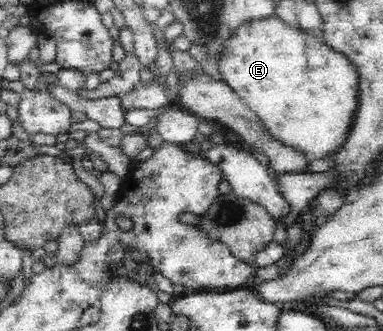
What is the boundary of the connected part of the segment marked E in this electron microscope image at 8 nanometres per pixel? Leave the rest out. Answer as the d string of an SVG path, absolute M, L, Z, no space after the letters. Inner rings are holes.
M275 16L265 21L251 22L236 32L231 40L228 41L228 51L218 66L222 78L225 80L224 82L248 105L248 109L256 114L257 120L261 122L261 125L268 132L268 136L273 140L278 141L284 147L292 148L294 151L301 153L306 159L312 159L312 161L324 161L326 157L336 155L344 147L344 143L348 140L353 129L357 117L356 113L358 113L360 107L360 71L346 55L325 45L322 43L322 40L316 39L298 29L288 27L288 25Z

